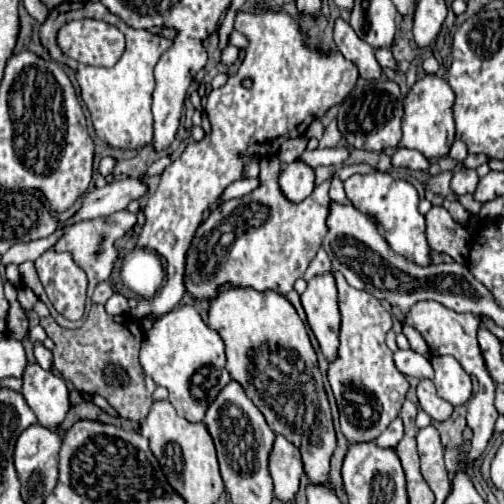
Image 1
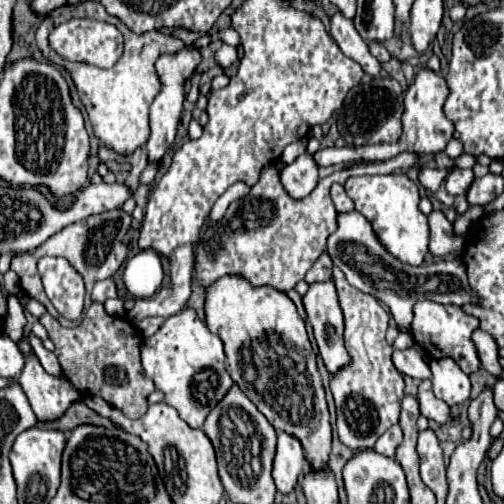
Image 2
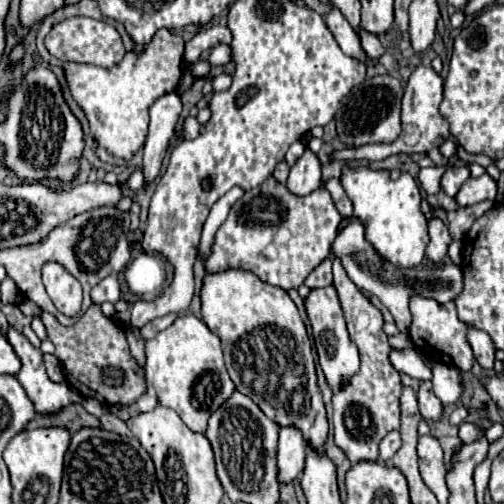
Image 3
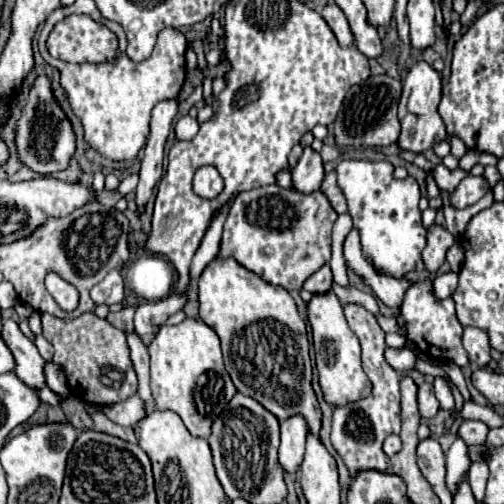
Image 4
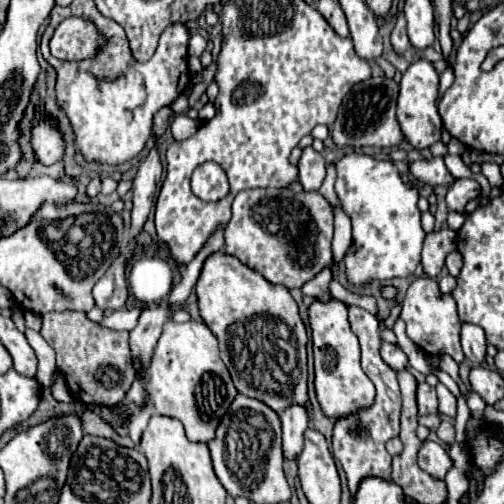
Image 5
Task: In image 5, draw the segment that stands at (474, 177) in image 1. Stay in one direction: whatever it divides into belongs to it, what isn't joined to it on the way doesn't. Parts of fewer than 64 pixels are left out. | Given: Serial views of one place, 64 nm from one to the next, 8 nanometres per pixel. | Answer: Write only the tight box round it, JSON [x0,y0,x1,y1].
[410,158,456,186]

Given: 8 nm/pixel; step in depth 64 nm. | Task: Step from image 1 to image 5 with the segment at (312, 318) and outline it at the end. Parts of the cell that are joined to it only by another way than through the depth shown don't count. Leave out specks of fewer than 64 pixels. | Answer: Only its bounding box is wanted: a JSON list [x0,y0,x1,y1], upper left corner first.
[308,298,374,418]

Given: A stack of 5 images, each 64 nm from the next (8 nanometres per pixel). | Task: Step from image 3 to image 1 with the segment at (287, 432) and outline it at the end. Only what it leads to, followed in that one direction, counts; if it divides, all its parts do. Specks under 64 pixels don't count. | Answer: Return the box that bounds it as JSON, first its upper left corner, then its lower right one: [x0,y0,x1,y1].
[268,436,302,502]

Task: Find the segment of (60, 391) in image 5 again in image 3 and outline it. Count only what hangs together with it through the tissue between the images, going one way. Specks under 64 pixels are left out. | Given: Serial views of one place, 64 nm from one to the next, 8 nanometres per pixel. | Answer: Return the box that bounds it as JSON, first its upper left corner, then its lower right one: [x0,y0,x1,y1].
[44,354,64,382]

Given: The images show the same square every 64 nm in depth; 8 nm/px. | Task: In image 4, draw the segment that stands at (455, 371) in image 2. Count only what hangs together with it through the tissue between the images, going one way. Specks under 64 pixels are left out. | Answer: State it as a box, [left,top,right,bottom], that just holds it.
[434,376,454,410]

